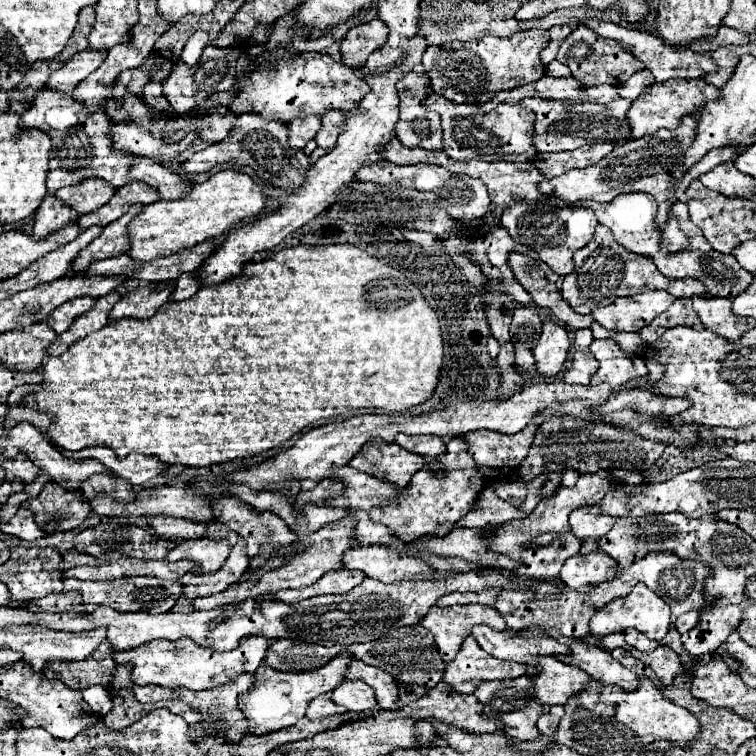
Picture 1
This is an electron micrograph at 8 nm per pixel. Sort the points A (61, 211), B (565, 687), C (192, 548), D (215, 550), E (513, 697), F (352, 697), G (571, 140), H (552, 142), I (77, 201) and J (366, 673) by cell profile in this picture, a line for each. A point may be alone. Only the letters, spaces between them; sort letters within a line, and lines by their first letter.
A
B
C D
E
F
G H
I
J

